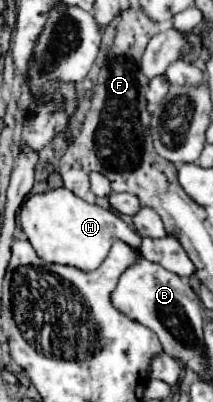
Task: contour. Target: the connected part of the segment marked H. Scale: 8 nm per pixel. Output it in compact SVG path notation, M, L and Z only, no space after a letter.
M67 188L31 194L19 210L19 222L39 258L45 262L75 266L85 272L95 270L105 260L113 240L123 240L135 250L141 246L141 236L115 212L105 210L97 204L89 204Z

